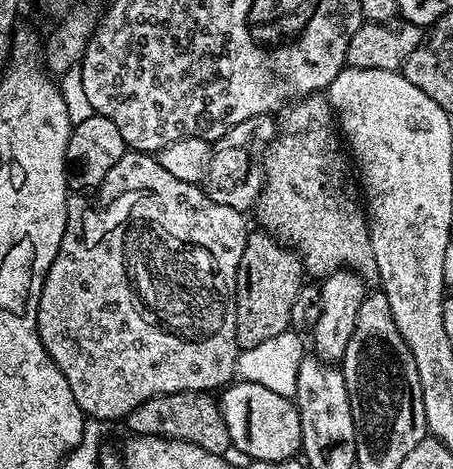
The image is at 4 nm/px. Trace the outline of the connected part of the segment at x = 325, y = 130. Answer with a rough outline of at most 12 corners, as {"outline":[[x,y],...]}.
{"outline":[[329,100],[291,104],[264,154],[259,226],[321,279],[377,282]]}

